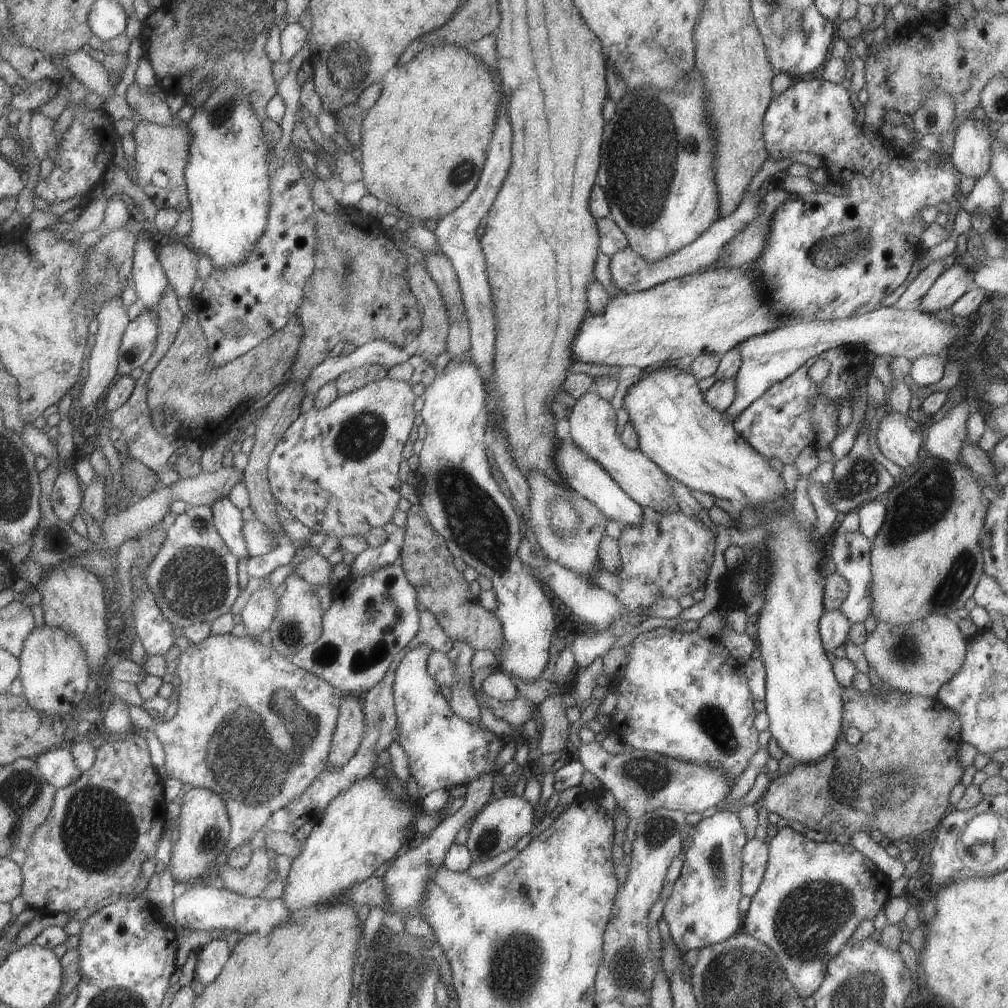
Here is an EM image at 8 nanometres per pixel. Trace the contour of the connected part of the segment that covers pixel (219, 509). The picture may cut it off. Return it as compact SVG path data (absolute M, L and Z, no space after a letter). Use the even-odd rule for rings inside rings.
M228 496L214 502L211 509L218 537L224 539L230 552L238 559L249 556L246 540L242 536L242 526L245 521L242 519L242 509L238 508Z

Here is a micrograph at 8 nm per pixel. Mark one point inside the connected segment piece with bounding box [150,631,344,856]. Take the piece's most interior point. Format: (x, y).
(251, 726)

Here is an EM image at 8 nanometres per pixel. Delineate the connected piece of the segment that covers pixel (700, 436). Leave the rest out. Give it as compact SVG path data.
M673 366L643 374L624 394L623 406L638 434L639 451L690 490L733 502L744 516L756 506L785 497L781 473L770 466L770 459L736 434L733 420L706 404L692 372Z

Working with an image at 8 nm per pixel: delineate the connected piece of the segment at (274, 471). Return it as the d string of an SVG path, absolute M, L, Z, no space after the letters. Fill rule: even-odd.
M390 377L380 379L373 385L367 385L363 388L358 388L350 394L339 396L326 408L313 408L304 414L300 414L298 418L288 427L284 432L284 436L277 442L268 463L269 482L272 494L277 503L280 503L288 510L296 520L300 520L302 524L310 528L314 533L321 533L322 536L334 536L335 538L344 538L344 536L364 536L366 532L375 529L376 527L383 527L388 522L392 522L394 513L398 509L400 502L400 487L401 480L399 478L400 462L404 457L402 450L404 444L408 441L410 430L414 428L414 400L417 396L412 391L412 385L408 382L392 380Z

